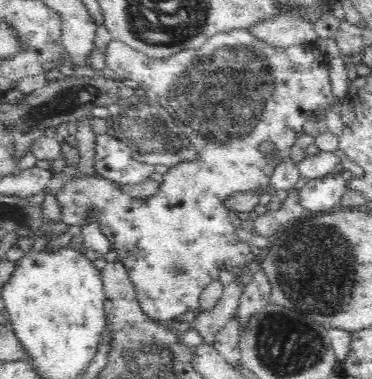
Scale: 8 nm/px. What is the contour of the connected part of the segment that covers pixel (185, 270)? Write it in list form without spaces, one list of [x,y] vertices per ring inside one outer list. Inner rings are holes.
[[[249,30],[219,32],[211,36],[198,49],[183,49],[182,52],[174,53],[172,56],[166,58],[150,57],[138,49],[132,48],[129,44],[124,44],[113,38],[107,46],[106,62],[108,68],[107,73],[110,74],[111,77],[119,81],[123,79],[135,80],[139,86],[145,90],[148,97],[157,100],[158,104],[161,104],[172,115],[173,120],[179,125],[179,130],[182,130],[197,148],[200,161],[196,163],[182,162],[182,164],[176,164],[174,168],[170,168],[164,175],[164,182],[160,184],[160,192],[152,196],[150,200],[134,200],[122,191],[122,185],[101,178],[96,174],[90,175],[88,173],[80,173],[79,171],[60,188],[60,191],[55,195],[55,200],[61,209],[61,220],[66,225],[77,226],[83,229],[86,224],[95,224],[95,227],[99,228],[99,232],[102,232],[102,235],[107,239],[107,243],[111,245],[111,250],[118,254],[118,262],[126,267],[127,274],[136,291],[138,305],[144,314],[157,323],[175,320],[187,312],[194,312],[201,309],[202,293],[209,284],[220,281],[220,272],[228,270],[235,272],[235,274],[240,274],[243,270],[242,268],[250,268],[250,266],[254,264],[254,260],[260,260],[256,255],[252,254],[251,244],[244,243],[244,241],[238,237],[238,230],[234,228],[234,224],[231,224],[228,215],[229,209],[225,207],[224,203],[231,195],[237,195],[242,192],[252,192],[258,195],[270,192],[276,171],[282,164],[286,164],[290,159],[292,146],[294,146],[294,142],[304,134],[302,128],[304,128],[304,124],[308,122],[310,114],[314,114],[314,112],[325,112],[325,114],[330,112],[333,106],[338,104],[340,96],[334,94],[331,77],[329,76],[328,59],[325,58],[322,50],[318,49],[316,42],[310,41],[309,43],[288,47],[287,49],[276,49],[256,41],[256,39],[250,35]],[[264,140],[274,142],[274,148],[268,150],[268,152],[262,152],[262,150],[260,150],[260,143],[264,142]]]

